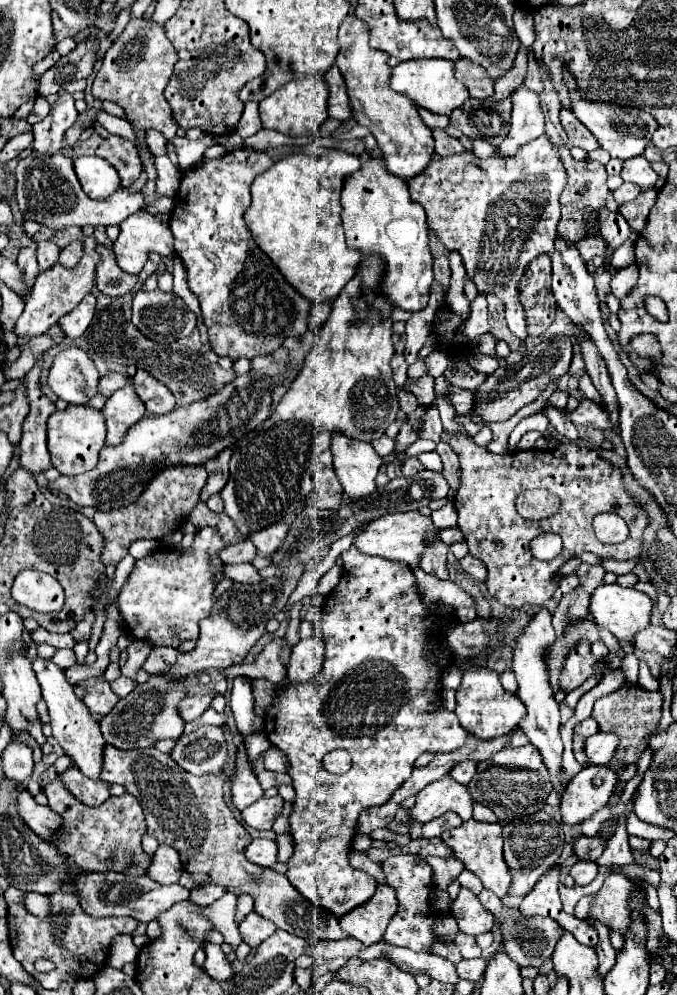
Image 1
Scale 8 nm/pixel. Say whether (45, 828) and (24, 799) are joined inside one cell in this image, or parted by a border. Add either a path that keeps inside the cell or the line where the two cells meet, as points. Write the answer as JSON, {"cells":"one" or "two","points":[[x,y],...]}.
{"cells":"one","points":[[35,815]]}

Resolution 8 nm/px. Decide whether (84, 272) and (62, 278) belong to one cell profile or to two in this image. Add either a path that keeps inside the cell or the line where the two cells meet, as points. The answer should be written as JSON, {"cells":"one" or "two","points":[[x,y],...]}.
{"cells":"one","points":[[73,275]]}

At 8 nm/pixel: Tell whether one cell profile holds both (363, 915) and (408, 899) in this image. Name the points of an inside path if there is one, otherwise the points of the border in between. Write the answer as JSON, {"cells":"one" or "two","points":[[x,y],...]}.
{"cells":"two","points":[[383,940],[388,924],[398,909],[396,891],[386,882]]}

